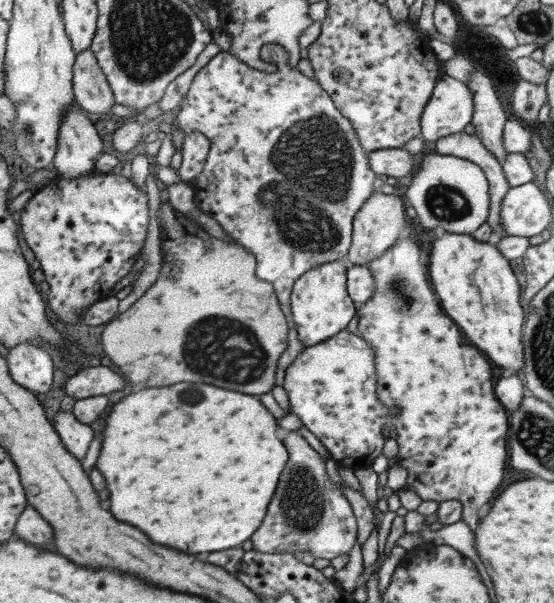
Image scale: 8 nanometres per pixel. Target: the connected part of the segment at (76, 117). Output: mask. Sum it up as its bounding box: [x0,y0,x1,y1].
[52,99,102,179]

